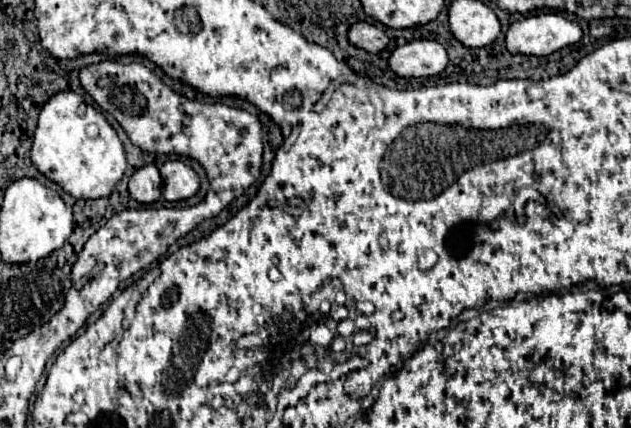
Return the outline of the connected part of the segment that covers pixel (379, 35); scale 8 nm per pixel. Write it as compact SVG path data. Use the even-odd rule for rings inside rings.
M359 21L349 29L349 41L355 47L365 49L367 53L381 53L389 45L389 37L385 35L385 31L365 21Z

